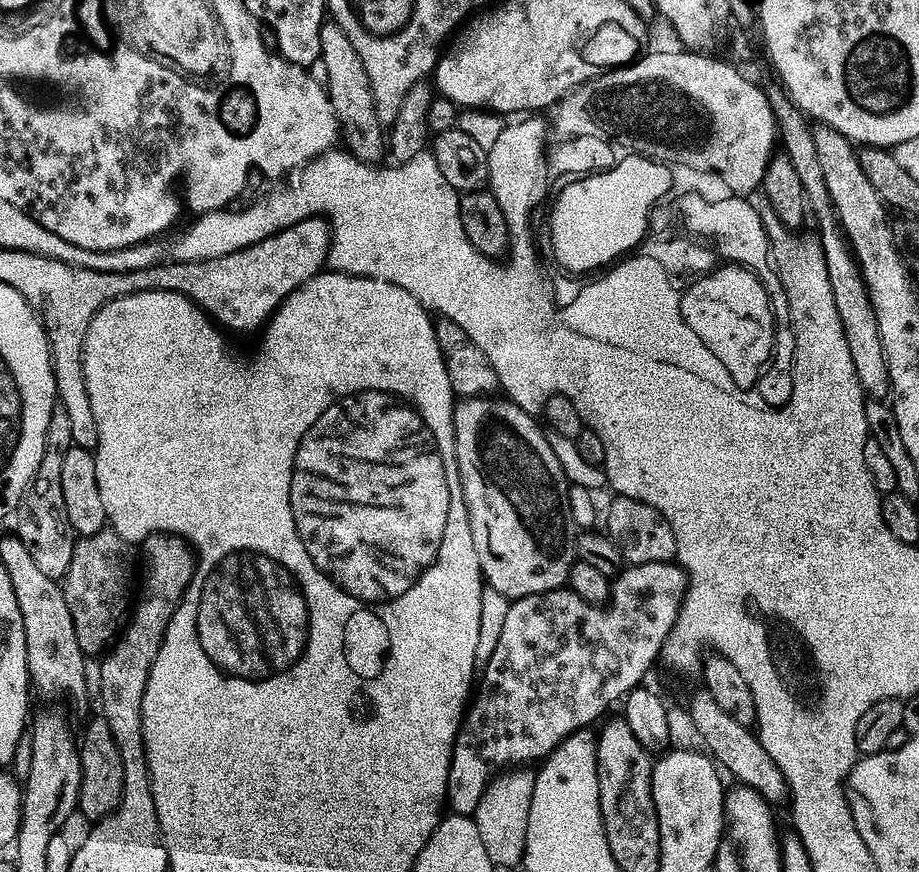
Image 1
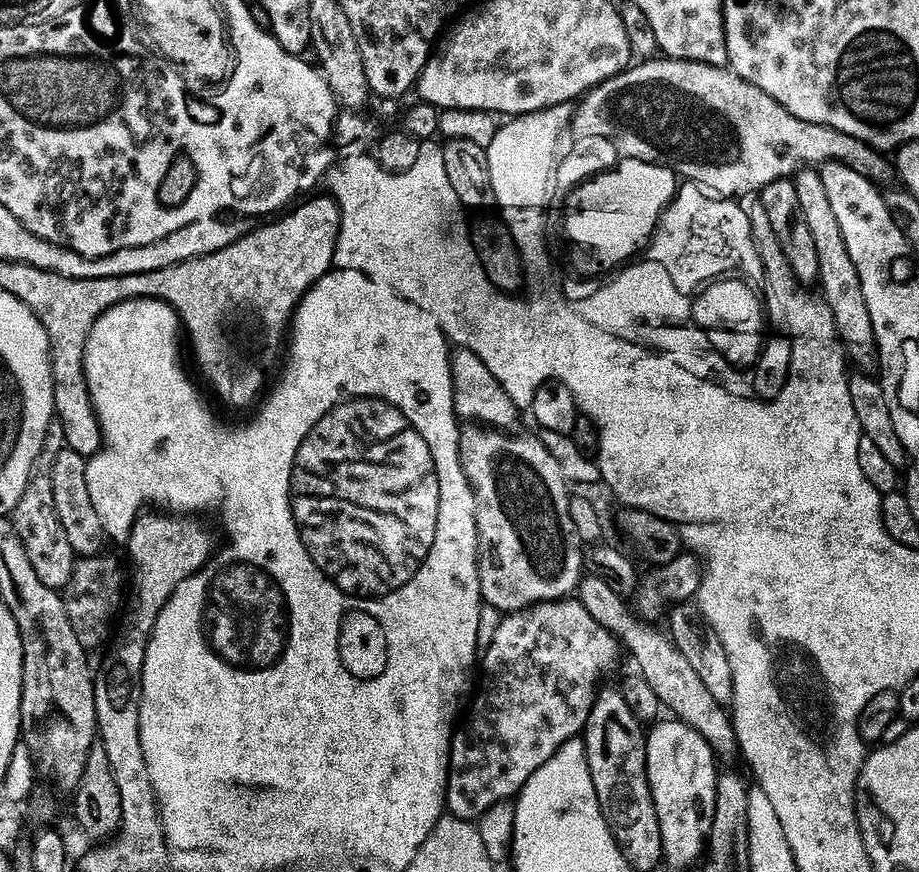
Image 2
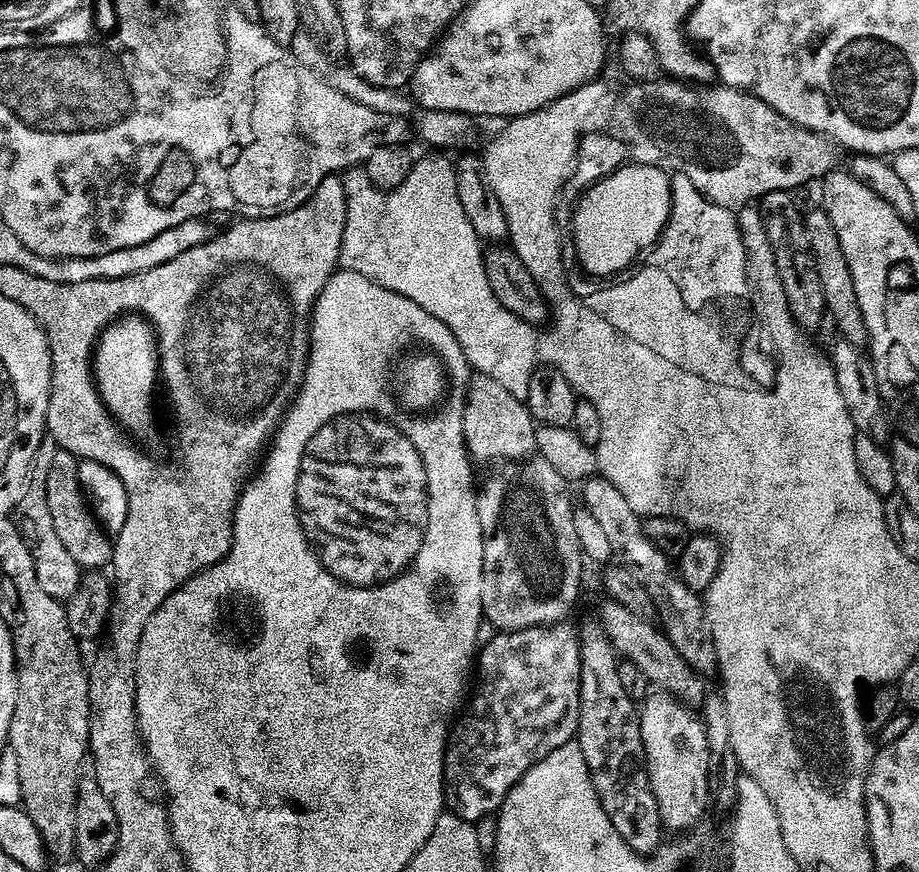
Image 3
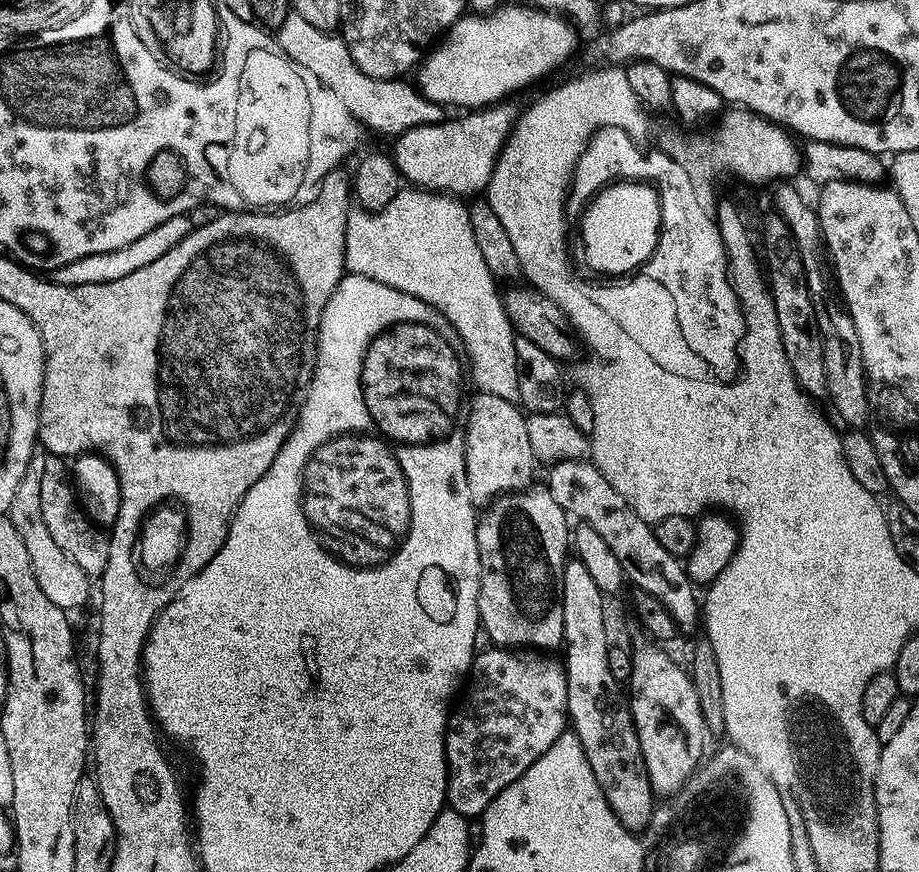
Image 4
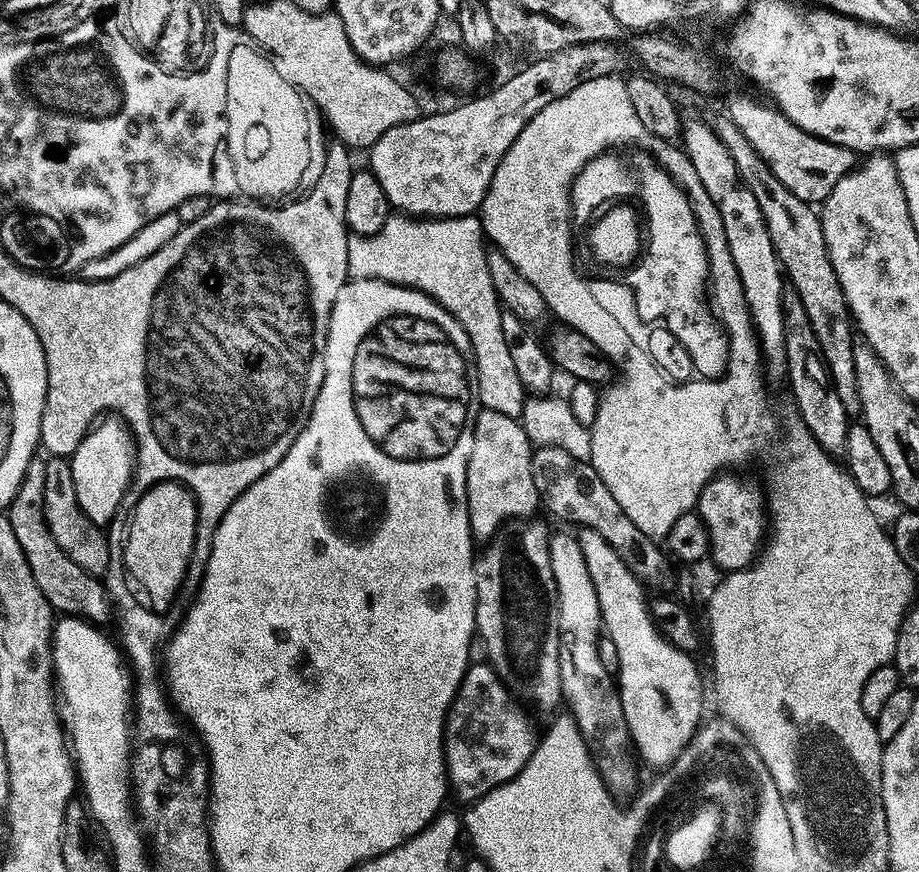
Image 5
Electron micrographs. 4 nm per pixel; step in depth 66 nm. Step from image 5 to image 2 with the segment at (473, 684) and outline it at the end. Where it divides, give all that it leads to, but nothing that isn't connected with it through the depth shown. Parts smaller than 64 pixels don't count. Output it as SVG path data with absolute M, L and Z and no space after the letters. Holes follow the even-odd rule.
M576 598L535 604L527 612L517 612L501 619L493 644L482 656L484 677L480 680L480 693L472 704L472 713L452 737L447 815L478 822L494 805L519 796L535 772L542 770L542 766L546 766L546 762L550 762L566 742L583 733L598 691L596 679L615 666L620 652L622 654L621 643L590 616Z

